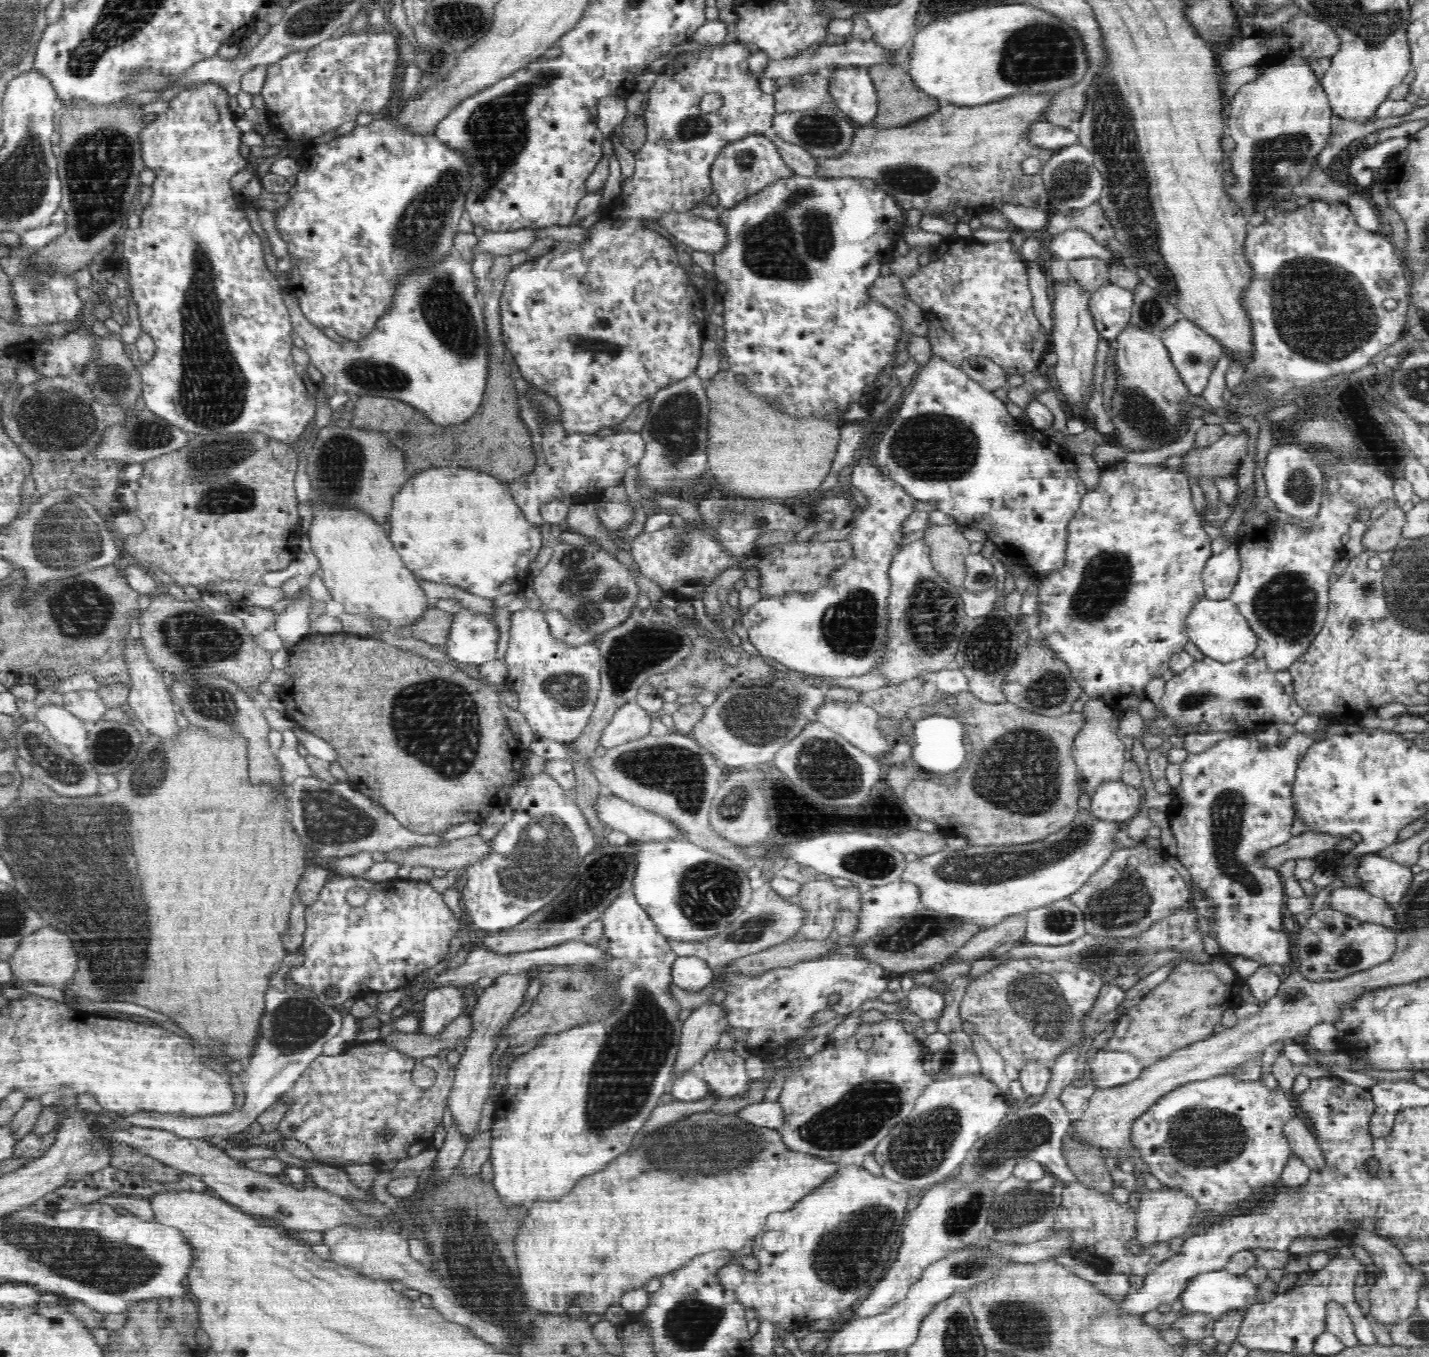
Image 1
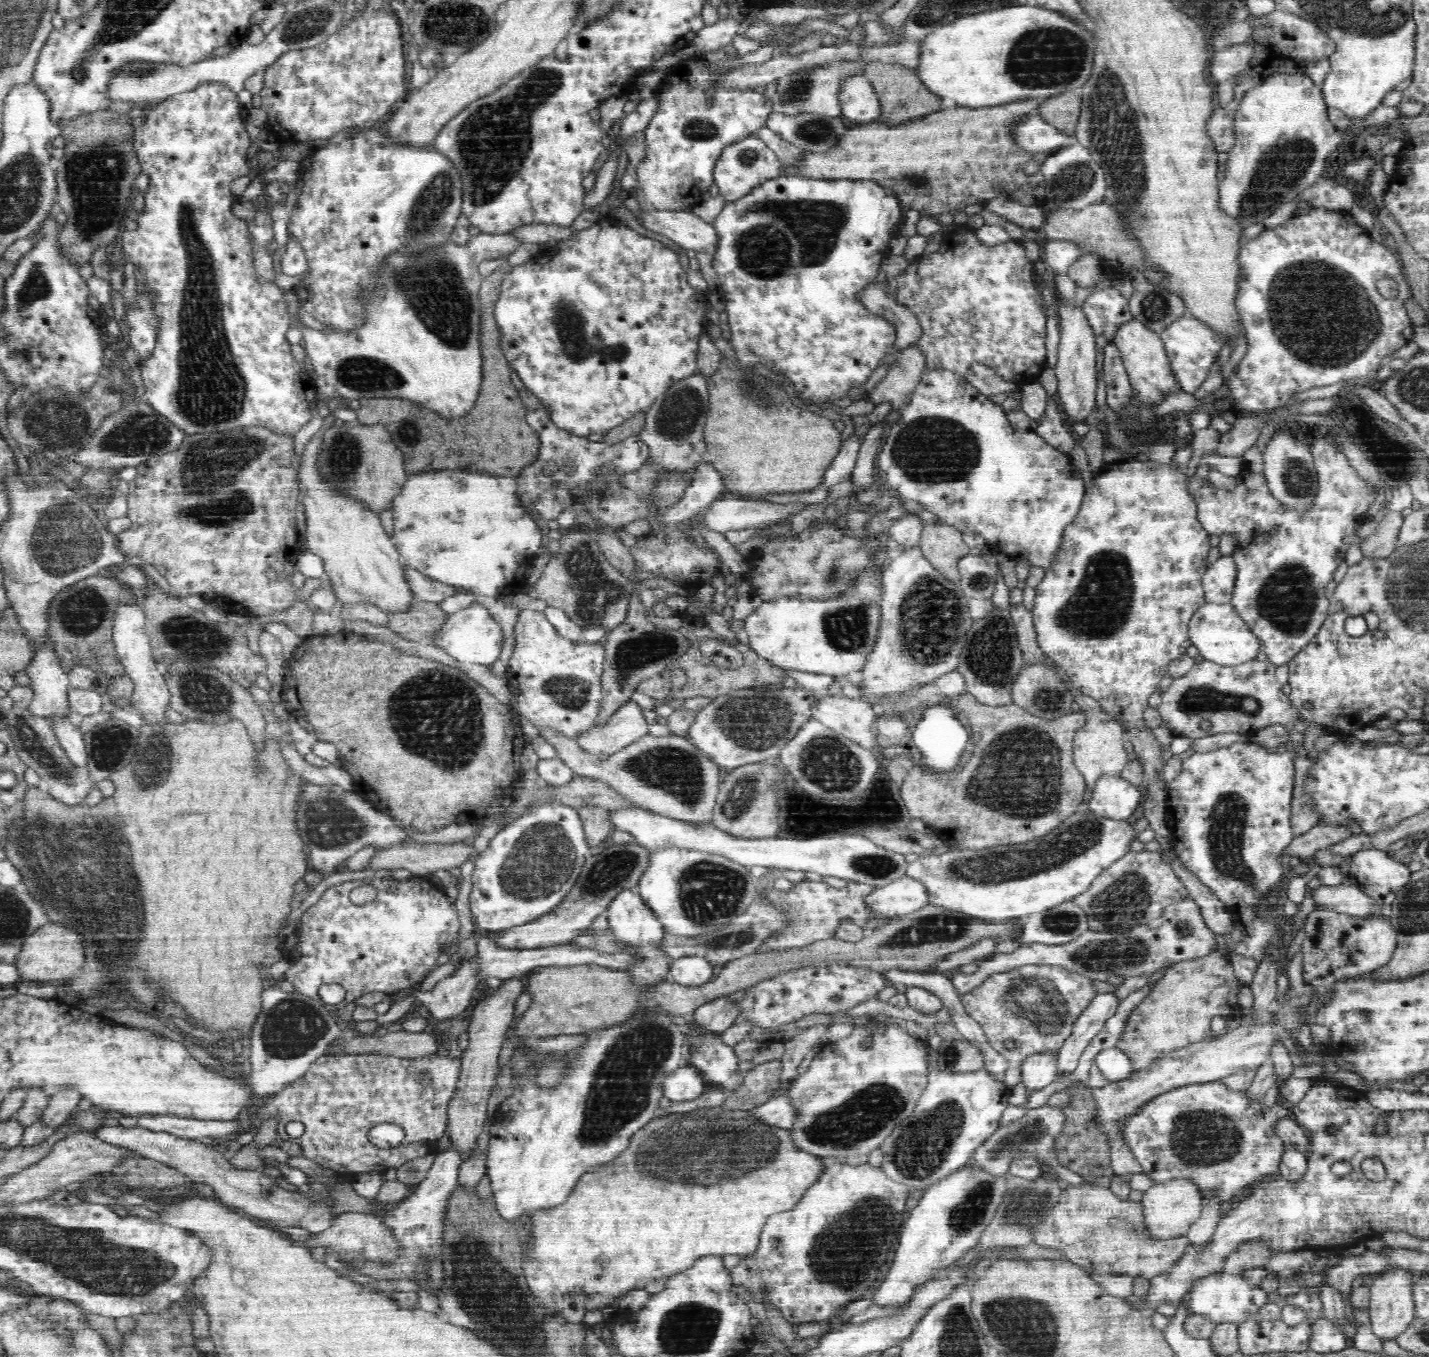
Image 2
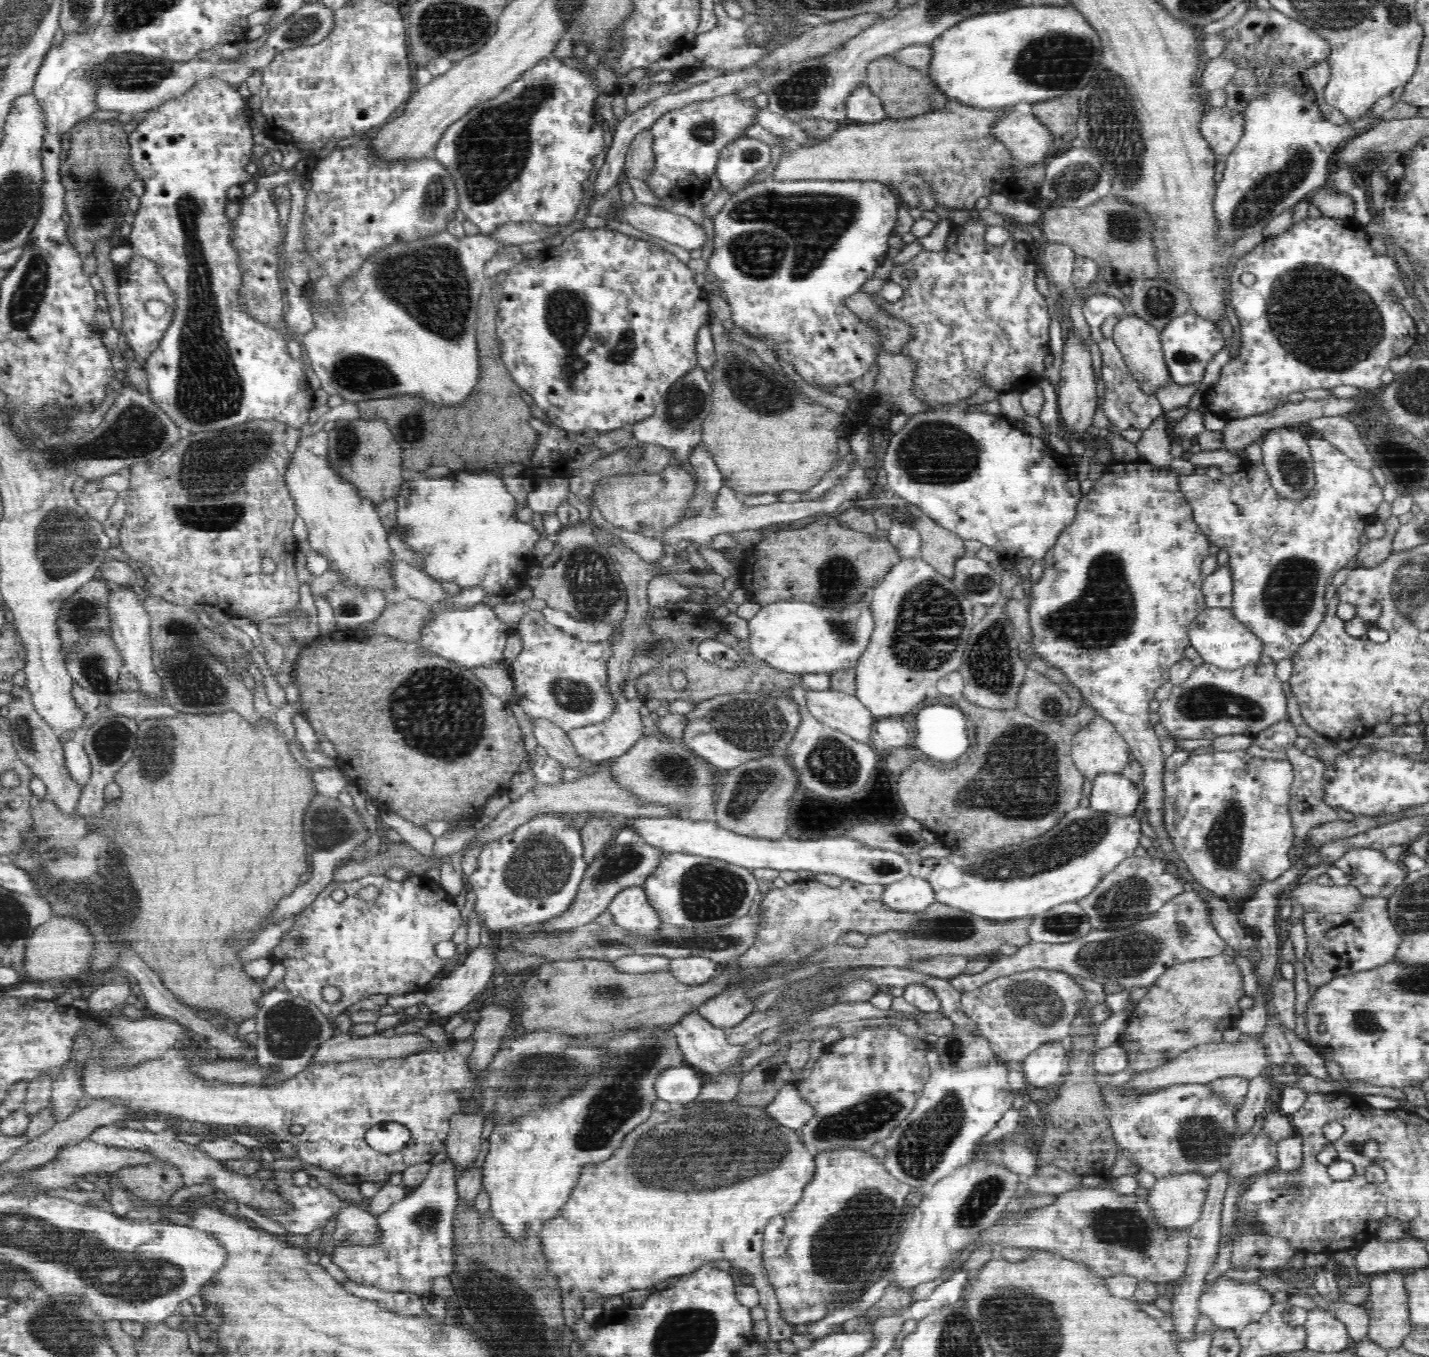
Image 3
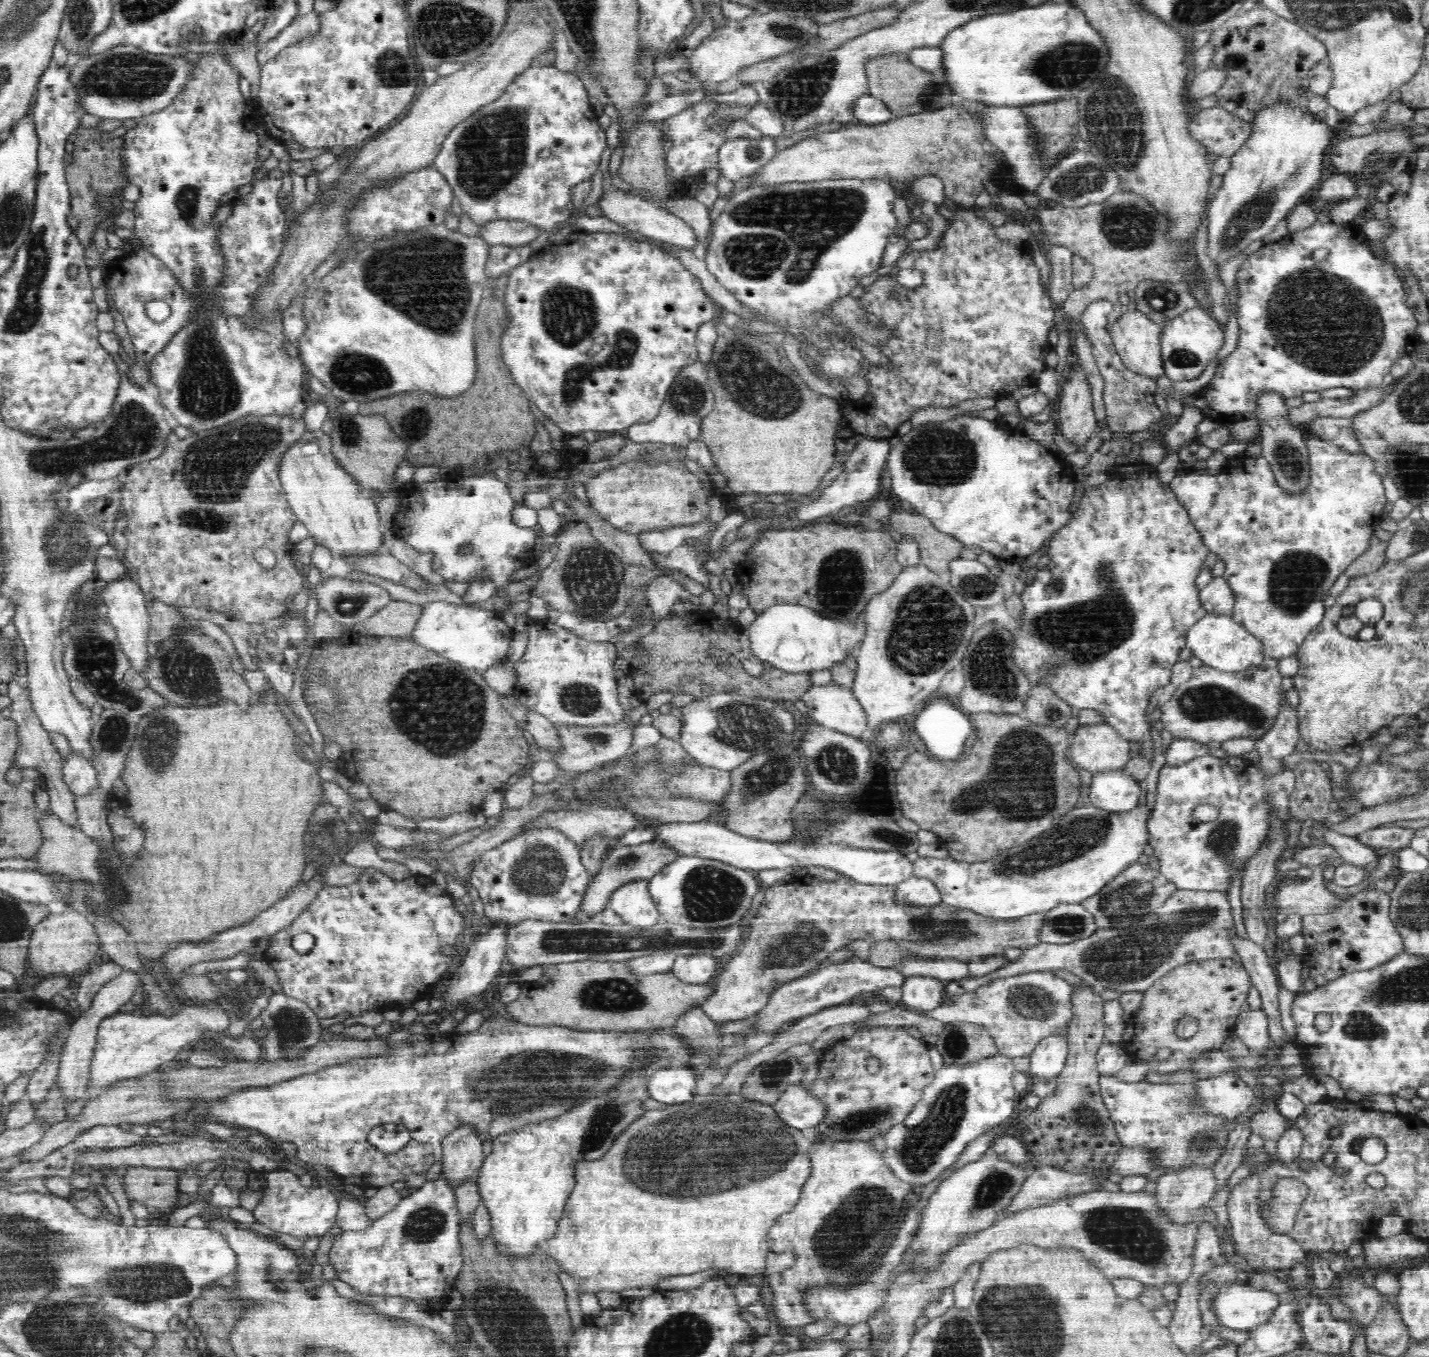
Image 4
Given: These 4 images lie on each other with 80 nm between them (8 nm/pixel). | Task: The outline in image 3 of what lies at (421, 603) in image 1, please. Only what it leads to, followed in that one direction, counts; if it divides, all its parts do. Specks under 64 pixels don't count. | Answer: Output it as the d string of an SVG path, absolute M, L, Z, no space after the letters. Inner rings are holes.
M324 429L313 435L302 435L286 472L286 483L288 483L289 492L292 493L295 504L297 504L298 516L303 518L307 526L308 542L312 550L330 561L330 566L334 570L340 570L344 576L350 576L344 580L346 586L370 586L370 589L379 590L379 592L394 590L396 581L394 581L392 566L397 557L392 553L388 541L386 541L387 532L383 522L378 516L375 505L358 495L354 486L343 482L342 478L338 478L338 475L330 470L330 466L327 466L327 444L327 432Z

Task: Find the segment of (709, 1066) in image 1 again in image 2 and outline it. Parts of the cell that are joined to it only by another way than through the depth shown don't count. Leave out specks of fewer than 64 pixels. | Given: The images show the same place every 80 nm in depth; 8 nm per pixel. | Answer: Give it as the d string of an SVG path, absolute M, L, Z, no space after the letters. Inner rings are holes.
M690 1018L683 1029L683 1039L689 1049L688 1065L696 1067L709 1085L734 1091L744 1076L738 1071L740 1060L734 1048L726 1045L721 1035L692 1027Z

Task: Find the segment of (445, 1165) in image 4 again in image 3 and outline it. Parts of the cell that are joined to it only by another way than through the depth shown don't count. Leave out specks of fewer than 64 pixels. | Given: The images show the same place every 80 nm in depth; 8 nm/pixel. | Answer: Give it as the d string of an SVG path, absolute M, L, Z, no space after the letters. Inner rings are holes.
M456 1111L451 1114L450 1130L443 1144L446 1146L447 1158L458 1171L466 1164L474 1164L474 1160L478 1158L484 1122L482 1111Z

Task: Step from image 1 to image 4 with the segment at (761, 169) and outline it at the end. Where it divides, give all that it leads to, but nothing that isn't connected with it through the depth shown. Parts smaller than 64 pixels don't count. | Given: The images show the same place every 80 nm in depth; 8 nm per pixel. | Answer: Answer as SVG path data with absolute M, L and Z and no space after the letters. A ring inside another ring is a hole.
M762 135L758 138L728 139L717 155L720 175L737 184L740 180L759 172L776 156L775 137Z

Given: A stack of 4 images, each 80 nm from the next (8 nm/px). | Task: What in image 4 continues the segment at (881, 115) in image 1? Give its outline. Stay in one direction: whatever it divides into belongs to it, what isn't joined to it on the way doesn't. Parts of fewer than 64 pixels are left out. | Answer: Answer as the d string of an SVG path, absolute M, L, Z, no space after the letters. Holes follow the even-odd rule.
M890 53L868 59L865 73L869 94L883 100L891 114L897 118L948 108L957 100L950 85L944 85L944 80L938 82L931 72L914 65L908 60L908 53Z

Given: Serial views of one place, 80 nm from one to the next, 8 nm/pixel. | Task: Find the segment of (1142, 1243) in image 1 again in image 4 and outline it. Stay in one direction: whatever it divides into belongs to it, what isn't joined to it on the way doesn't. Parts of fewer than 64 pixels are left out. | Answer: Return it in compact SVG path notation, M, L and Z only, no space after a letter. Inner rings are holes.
M1186 1167L1180 1171L1165 1173L1157 1178L1157 1183L1154 1192L1157 1204L1173 1224L1200 1223L1203 1220L1201 1209L1217 1194L1218 1189L1212 1167Z

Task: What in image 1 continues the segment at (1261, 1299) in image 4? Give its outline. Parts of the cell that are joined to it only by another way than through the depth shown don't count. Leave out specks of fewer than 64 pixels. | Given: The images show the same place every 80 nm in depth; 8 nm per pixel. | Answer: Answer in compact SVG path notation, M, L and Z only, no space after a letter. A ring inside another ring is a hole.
M1226 1269L1199 1274L1188 1280L1188 1286L1180 1294L1179 1300L1187 1312L1203 1312L1210 1314L1215 1322L1222 1318L1228 1310L1247 1310L1253 1304L1260 1302L1258 1286L1246 1275L1233 1275Z

